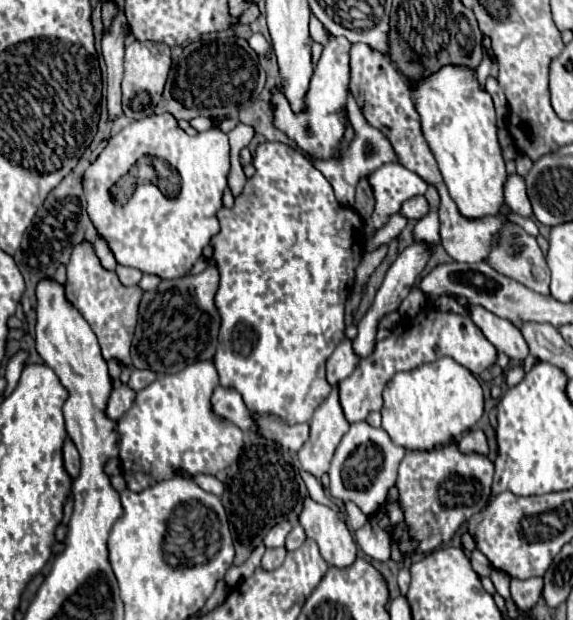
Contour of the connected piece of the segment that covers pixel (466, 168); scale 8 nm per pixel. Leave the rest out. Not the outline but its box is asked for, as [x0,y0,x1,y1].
[413,66,507,220]

